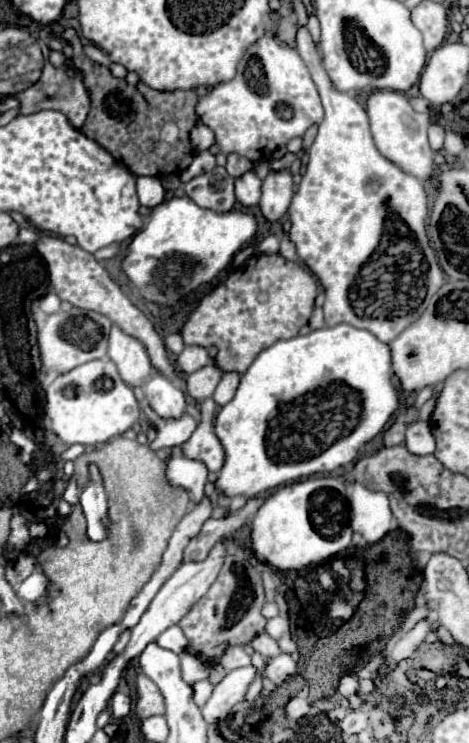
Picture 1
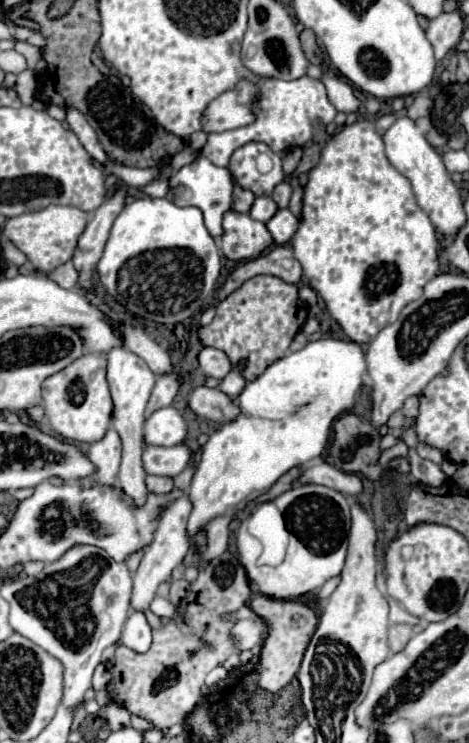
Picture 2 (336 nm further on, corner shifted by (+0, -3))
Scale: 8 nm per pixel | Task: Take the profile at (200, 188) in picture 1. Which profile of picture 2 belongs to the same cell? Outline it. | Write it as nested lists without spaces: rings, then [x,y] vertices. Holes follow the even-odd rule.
[[[229,211],[223,219],[225,233],[221,235],[221,251],[227,259],[241,261],[259,257],[267,247],[273,245],[273,237],[265,223],[251,219],[245,213]]]

